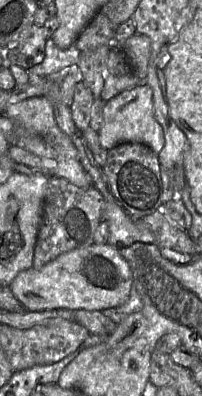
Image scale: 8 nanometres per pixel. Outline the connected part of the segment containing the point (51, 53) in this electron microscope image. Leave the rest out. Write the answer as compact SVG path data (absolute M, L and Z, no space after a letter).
M47 39L45 57L43 61L30 69L30 77L43 77L55 73L63 68L78 66L80 51L72 45L67 49L60 49L53 39Z

